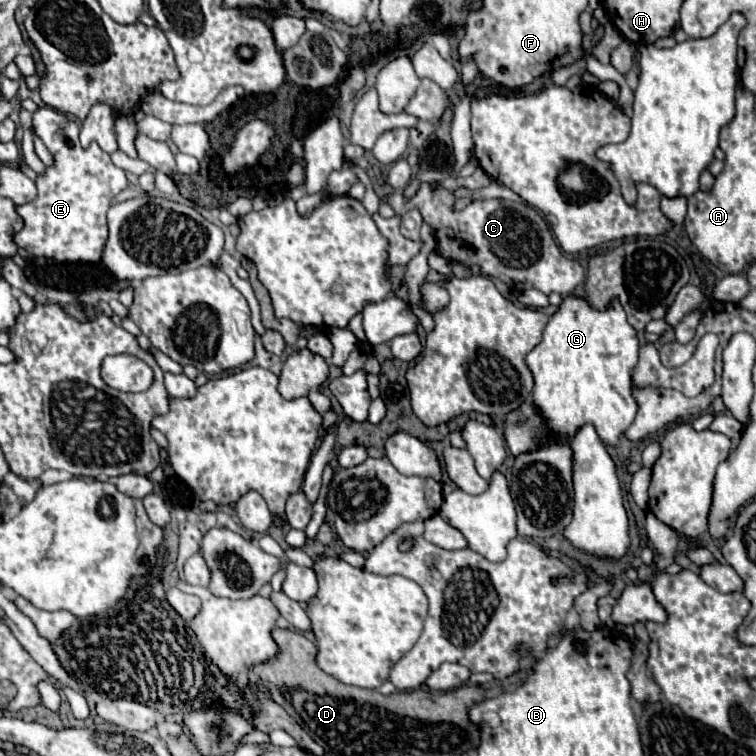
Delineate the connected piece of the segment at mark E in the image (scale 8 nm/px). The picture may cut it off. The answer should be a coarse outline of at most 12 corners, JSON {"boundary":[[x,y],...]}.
{"boundary":[[52,108],[34,134],[54,154],[18,206],[30,256],[100,262],[106,212],[128,182]]}

